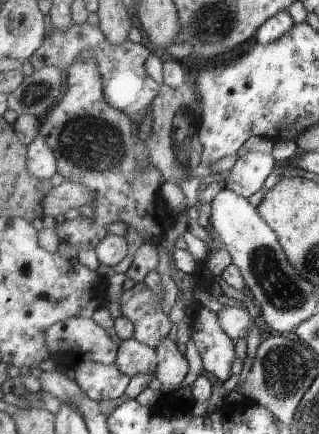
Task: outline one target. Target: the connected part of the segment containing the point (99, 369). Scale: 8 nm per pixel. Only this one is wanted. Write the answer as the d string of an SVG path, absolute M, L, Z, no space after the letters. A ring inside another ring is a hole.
M81 361L73 369L74 381L79 388L98 402L118 399L129 388L131 381L131 376L123 374L114 364Z

